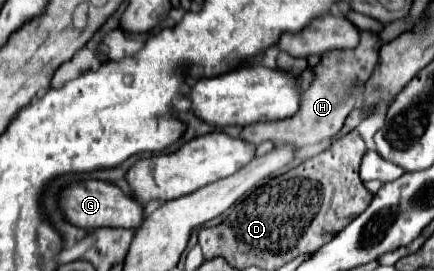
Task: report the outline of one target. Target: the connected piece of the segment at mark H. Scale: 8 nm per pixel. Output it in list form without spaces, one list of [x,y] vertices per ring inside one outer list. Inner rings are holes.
[[[360,30],[360,42],[354,50],[342,50],[342,54],[322,54],[320,62],[312,68],[314,80],[310,84],[310,88],[306,92],[302,92],[302,106],[298,110],[298,114],[284,118],[284,120],[276,120],[276,122],[258,122],[258,124],[250,124],[242,128],[240,138],[246,138],[248,142],[254,144],[262,144],[266,140],[274,142],[274,146],[282,146],[282,142],[294,146],[294,148],[302,148],[308,144],[318,144],[324,138],[332,138],[340,132],[340,128],[344,126],[346,116],[352,112],[352,108],[358,104],[360,92],[356,90],[354,94],[350,94],[350,82],[366,82],[366,78],[372,74],[374,64],[378,62],[378,48],[380,48],[380,34],[382,30]]]

